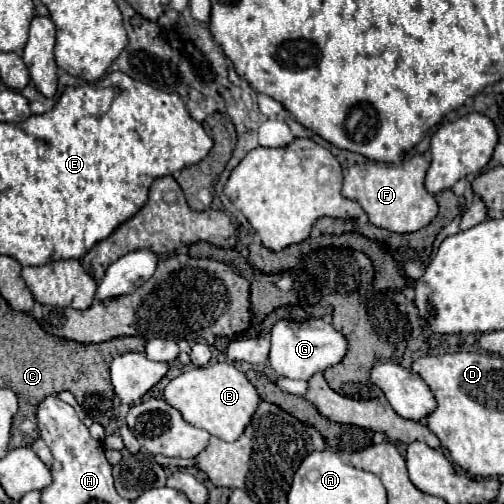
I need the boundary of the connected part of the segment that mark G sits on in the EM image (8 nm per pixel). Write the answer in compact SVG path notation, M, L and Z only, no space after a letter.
M282 319L272 327L270 335L270 365L280 377L288 379L310 379L316 371L326 371L328 367L338 365L348 351L346 337L322 319L308 319L304 323Z

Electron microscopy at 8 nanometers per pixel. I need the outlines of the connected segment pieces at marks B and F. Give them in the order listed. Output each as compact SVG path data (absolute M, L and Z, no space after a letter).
M226 361L210 367L196 367L178 375L166 385L164 399L178 409L190 425L206 429L210 435L224 441L236 441L244 433L244 427L250 423L256 407L262 401L246 375Z
M413 155L399 166L367 160L348 169L342 185L342 195L362 205L370 223L394 233L412 233L426 227L438 213L436 199L426 191L424 177L428 161L422 155Z

